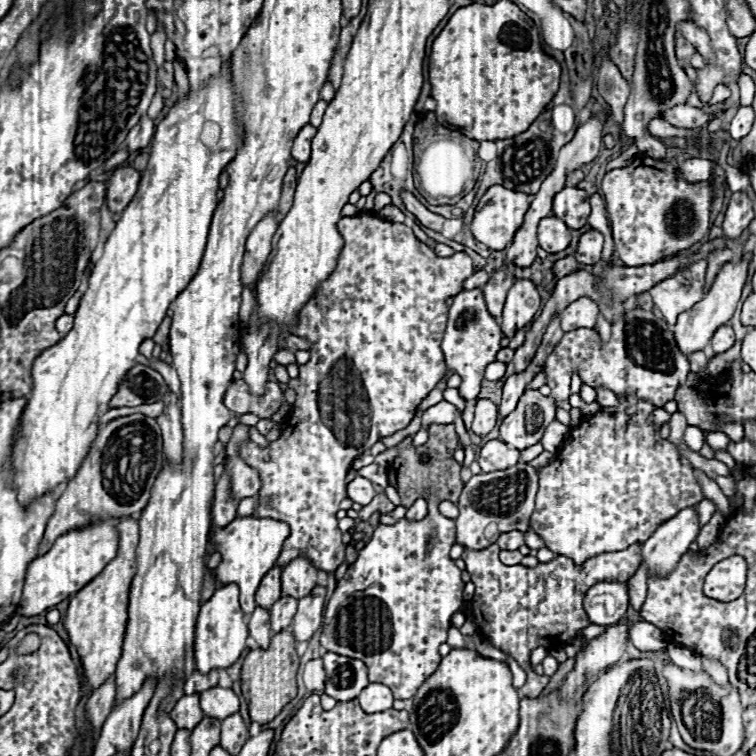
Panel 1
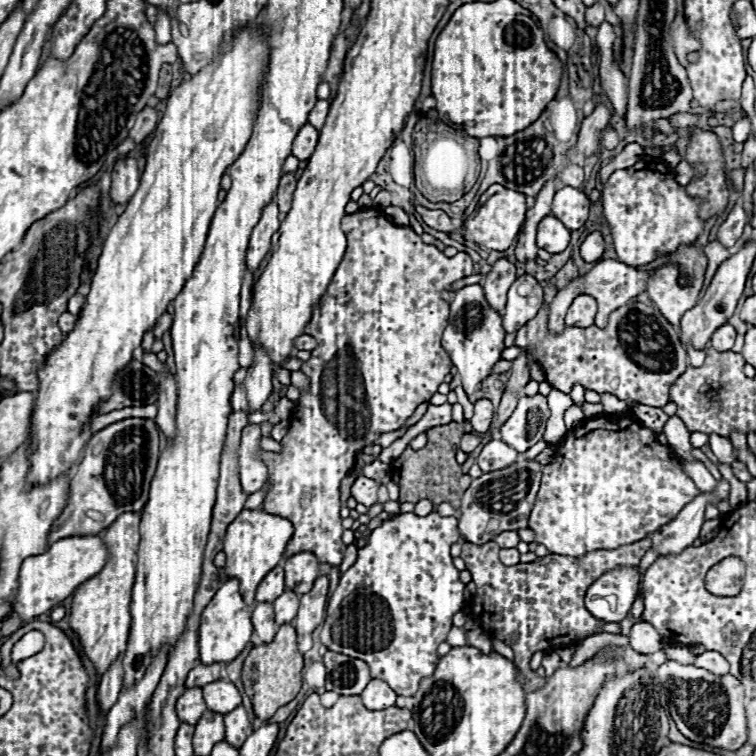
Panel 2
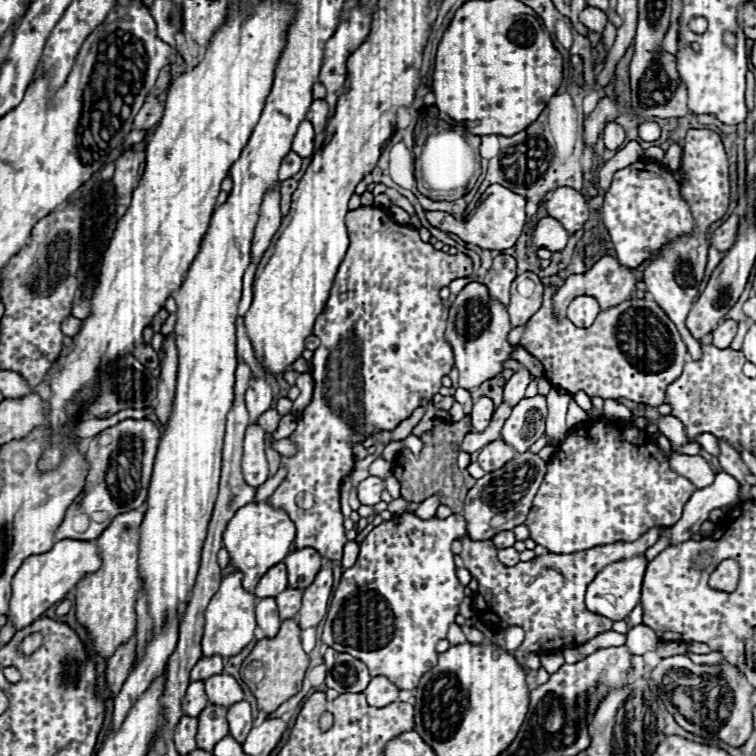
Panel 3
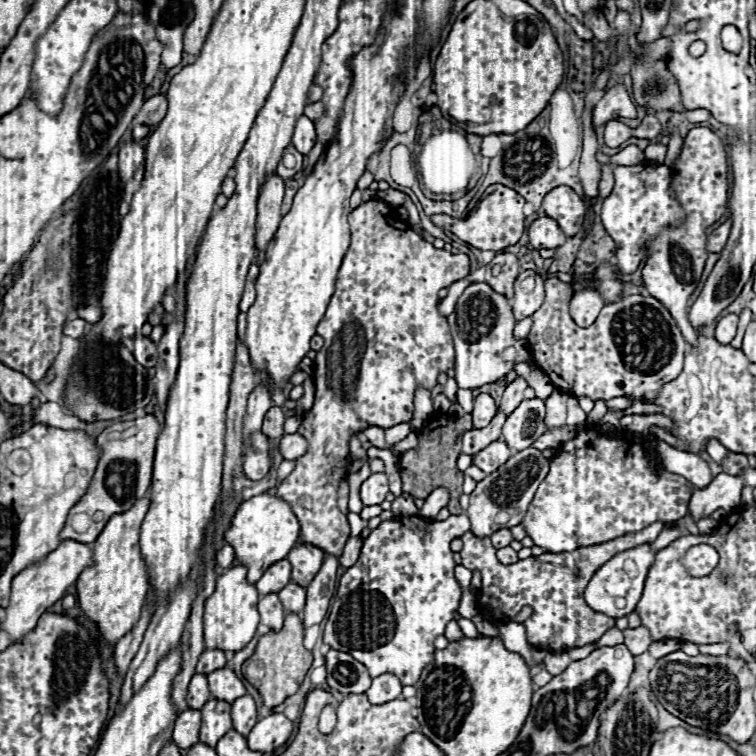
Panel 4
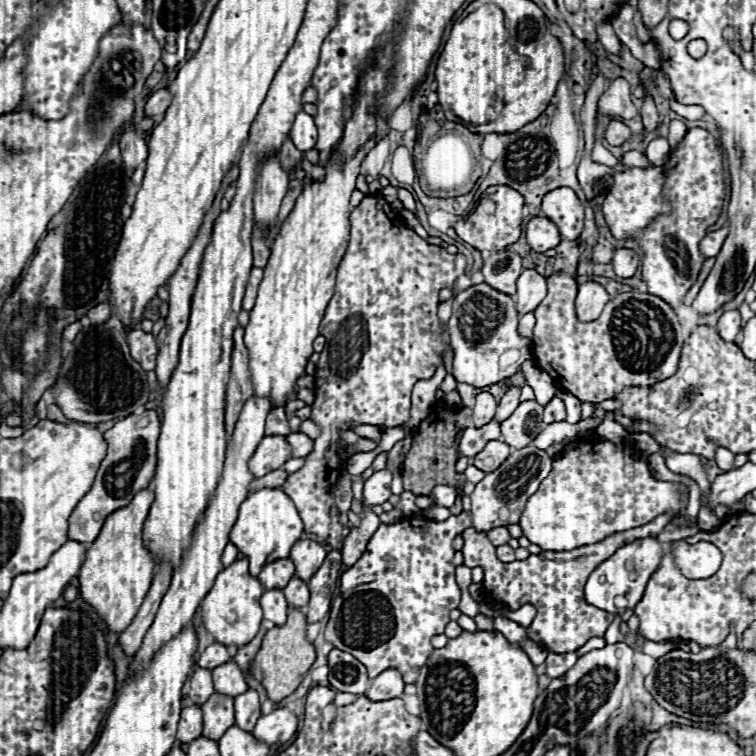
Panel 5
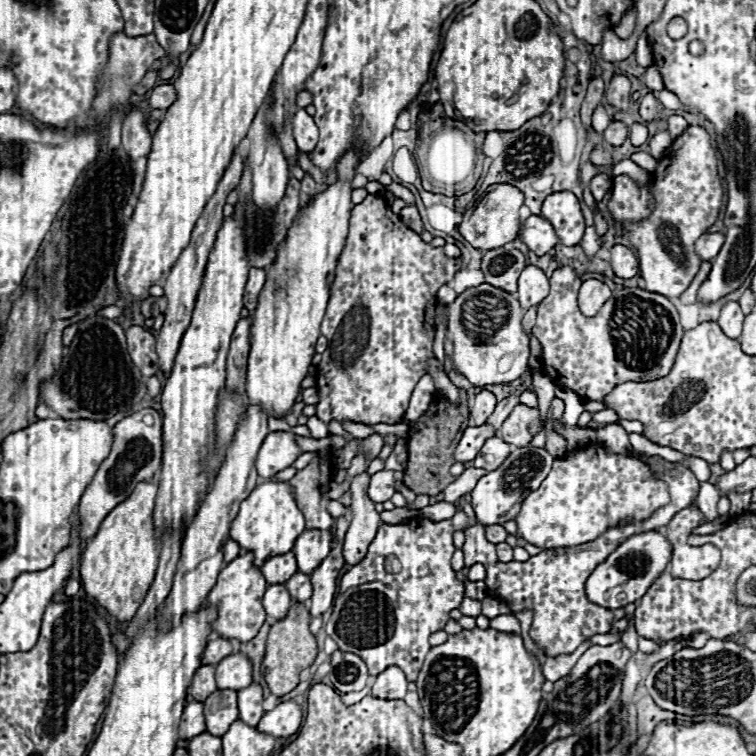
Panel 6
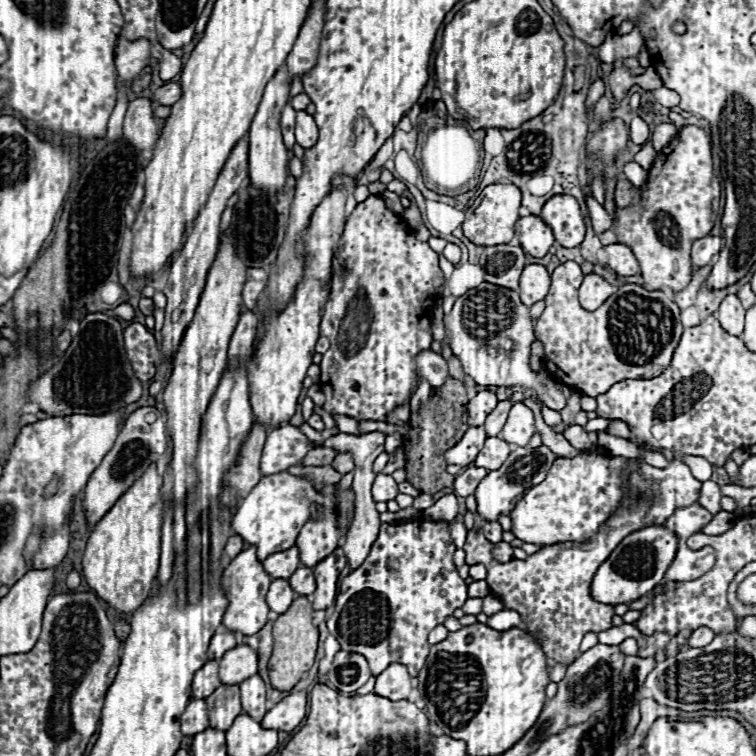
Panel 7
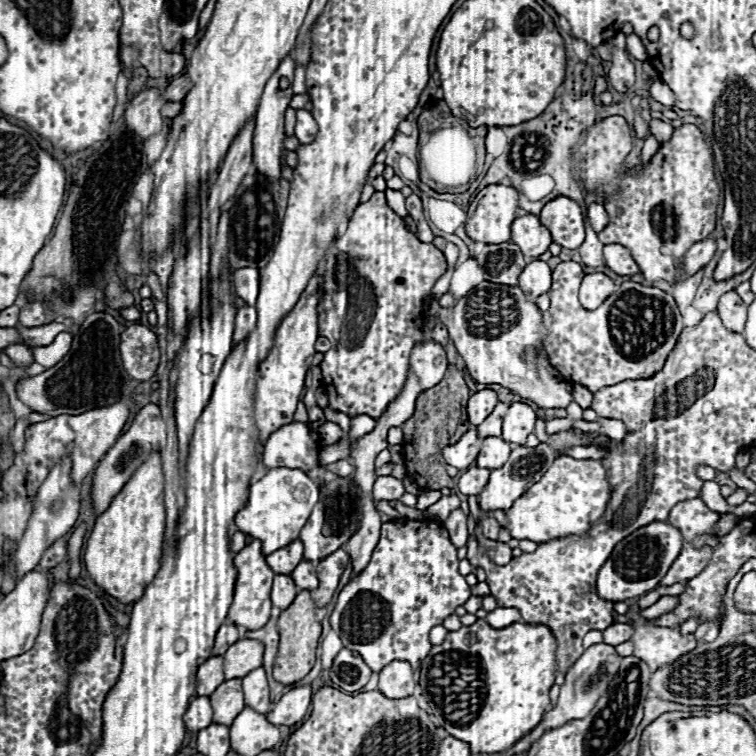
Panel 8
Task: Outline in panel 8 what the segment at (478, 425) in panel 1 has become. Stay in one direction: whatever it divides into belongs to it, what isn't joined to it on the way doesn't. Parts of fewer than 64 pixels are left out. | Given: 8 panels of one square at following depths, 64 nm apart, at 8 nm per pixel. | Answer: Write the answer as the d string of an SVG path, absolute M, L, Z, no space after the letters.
M480 390L476 394L470 396L470 402L468 402L468 422L472 426L478 426L486 420L486 416L494 410L494 406L498 404L498 398L496 398L496 392L494 390Z

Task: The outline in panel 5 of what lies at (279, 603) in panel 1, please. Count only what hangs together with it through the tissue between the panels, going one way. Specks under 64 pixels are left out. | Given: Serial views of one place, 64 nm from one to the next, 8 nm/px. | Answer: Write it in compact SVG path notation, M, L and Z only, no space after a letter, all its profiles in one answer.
M292 578L286 586L284 586L284 596L288 600L290 606L294 608L302 608L308 604L308 598L310 598L310 590L308 590L308 582L300 580L300 578Z

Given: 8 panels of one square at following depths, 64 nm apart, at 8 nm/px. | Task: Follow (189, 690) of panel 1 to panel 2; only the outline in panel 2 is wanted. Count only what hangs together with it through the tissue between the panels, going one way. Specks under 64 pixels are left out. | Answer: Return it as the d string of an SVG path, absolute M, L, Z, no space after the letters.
M214 662L214 666L194 666L188 674L188 680L186 680L186 688L194 688L194 686L204 686L204 684L210 684L214 680L220 678L220 664Z

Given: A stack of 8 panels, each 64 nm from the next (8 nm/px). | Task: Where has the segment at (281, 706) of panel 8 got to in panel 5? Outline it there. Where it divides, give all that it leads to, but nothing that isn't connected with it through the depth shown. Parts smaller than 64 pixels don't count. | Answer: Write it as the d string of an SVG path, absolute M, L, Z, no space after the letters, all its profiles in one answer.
M276 708L274 712L260 716L252 734L266 744L276 744L290 740L296 734L296 728L298 728L296 714L288 708Z

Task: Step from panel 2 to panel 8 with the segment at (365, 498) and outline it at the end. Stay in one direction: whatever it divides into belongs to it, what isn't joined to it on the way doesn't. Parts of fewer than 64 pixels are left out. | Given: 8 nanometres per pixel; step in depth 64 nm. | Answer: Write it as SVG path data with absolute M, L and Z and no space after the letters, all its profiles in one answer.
M378 476L374 482L374 498L376 500L398 500L406 494L402 480L394 476Z

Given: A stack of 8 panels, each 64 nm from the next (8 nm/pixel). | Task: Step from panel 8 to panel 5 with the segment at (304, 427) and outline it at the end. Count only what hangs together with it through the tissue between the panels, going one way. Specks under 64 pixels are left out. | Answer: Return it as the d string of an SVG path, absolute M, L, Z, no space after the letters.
M264 436L248 466L256 478L262 478L270 470L280 470L290 458L292 446L286 442L286 436Z

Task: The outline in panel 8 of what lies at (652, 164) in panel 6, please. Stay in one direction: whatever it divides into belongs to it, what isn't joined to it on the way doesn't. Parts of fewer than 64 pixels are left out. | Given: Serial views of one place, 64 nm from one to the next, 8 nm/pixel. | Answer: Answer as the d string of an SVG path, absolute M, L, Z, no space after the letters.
M646 136L646 142L644 142L644 148L642 148L642 164L646 164L658 150L658 140L654 136Z

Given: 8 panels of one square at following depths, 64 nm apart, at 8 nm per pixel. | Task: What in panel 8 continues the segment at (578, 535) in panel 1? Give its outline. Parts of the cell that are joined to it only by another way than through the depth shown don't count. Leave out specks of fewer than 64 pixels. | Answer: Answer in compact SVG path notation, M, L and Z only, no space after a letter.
M558 456L542 480L536 482L526 494L522 494L522 498L518 498L510 510L506 510L506 530L516 540L532 540L538 544L570 534L584 534L604 514L608 500L610 486L600 460L576 460L572 456Z

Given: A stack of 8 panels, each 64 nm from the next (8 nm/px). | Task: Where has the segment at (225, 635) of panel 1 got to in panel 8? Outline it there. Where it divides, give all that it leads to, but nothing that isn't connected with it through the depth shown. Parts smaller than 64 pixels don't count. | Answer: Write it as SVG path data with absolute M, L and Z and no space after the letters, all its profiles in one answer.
M252 540L244 550L240 550L234 556L234 566L238 568L238 578L236 578L234 602L230 606L228 620L238 624L238 626L246 626L248 630L258 630L270 618L270 608L272 608L272 602L270 602L270 582L274 578L274 572L270 570L270 566L266 564L266 558L262 554L262 542Z

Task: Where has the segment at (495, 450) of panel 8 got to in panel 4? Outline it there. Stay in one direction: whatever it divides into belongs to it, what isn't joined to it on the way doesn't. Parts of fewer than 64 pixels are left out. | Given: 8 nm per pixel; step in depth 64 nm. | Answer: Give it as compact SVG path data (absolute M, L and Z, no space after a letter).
M496 440L474 456L474 466L484 470L486 474L490 474L490 472L498 470L510 456L512 456L512 450L504 442Z

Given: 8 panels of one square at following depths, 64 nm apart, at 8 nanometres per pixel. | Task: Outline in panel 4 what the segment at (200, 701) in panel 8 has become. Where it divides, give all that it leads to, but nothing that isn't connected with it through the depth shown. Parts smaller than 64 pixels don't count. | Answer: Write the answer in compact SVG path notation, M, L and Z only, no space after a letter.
M184 710L180 712L176 726L174 726L174 744L178 744L180 748L190 748L198 742L198 730L200 730L200 710Z

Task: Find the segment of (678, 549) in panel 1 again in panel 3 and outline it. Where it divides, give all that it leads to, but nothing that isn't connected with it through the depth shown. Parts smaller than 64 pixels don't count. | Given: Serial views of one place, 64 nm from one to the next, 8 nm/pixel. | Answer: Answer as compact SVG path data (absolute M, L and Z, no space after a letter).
M720 472L716 474L716 480L692 494L692 498L684 506L682 518L670 526L664 528L664 534L670 538L670 544L680 544L684 540L692 538L692 532L700 530L700 524L708 520L710 510L716 508L730 508L738 500L738 480L734 480L730 474Z

